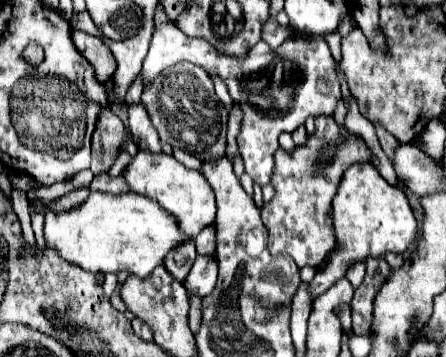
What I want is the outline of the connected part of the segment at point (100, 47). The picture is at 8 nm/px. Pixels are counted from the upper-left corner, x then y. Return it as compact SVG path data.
M80 30L72 32L72 40L74 40L76 48L84 54L84 58L96 68L96 78L102 84L108 82L110 76L114 76L114 56L112 56L110 48L100 38L80 32Z

